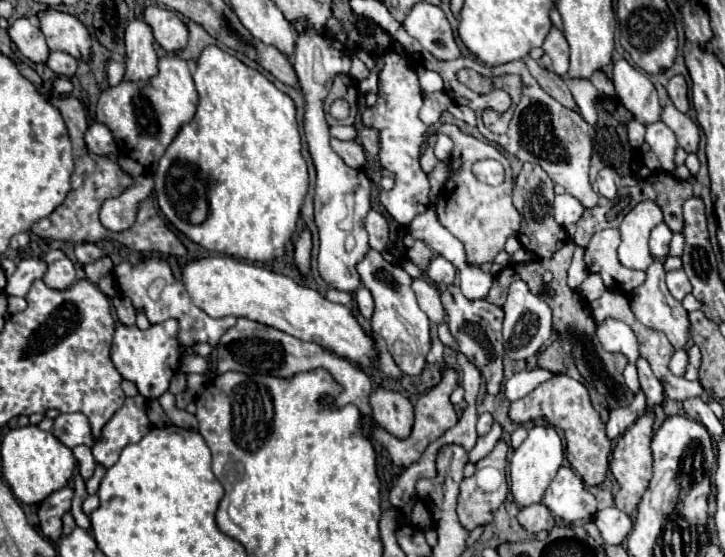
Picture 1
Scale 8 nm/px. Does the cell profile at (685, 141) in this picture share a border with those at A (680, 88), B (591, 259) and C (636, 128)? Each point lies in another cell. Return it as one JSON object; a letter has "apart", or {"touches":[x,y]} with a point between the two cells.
{"A":{"touches":[677,109]},"B":"apart","C":"apart"}

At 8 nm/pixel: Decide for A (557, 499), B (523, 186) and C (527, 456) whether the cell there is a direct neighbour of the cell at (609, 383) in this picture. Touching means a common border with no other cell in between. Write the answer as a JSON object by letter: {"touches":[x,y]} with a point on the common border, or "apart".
{"A":"apart","B":{"touches":[552,254]},"C":"apart"}

